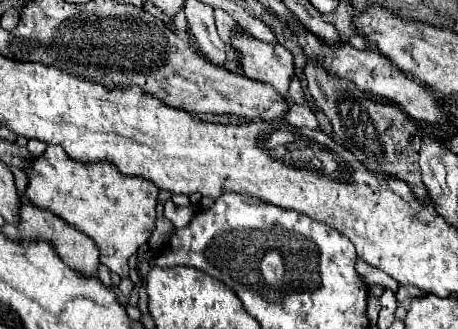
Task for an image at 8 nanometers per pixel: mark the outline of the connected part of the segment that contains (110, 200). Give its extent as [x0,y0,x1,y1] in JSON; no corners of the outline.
[25,145,159,277]

